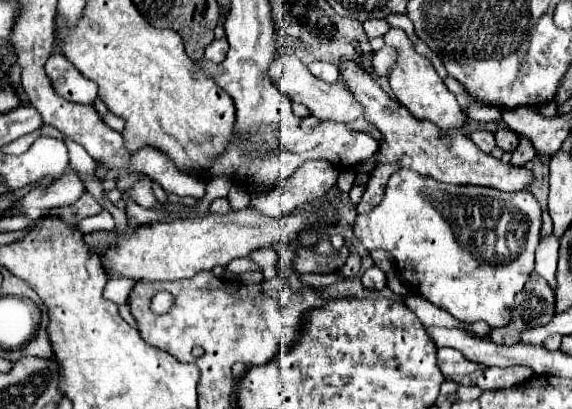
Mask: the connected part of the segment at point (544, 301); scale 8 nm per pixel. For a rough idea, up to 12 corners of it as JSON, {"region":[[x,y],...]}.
{"region":[[530,275],[514,301],[506,327],[490,329],[500,345],[520,343],[522,329],[554,317],[554,293],[546,279]]}

